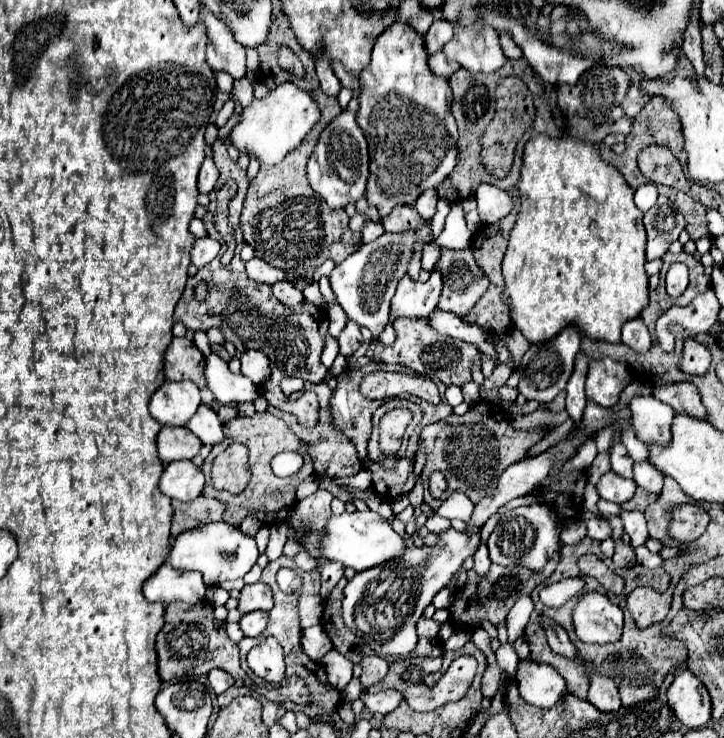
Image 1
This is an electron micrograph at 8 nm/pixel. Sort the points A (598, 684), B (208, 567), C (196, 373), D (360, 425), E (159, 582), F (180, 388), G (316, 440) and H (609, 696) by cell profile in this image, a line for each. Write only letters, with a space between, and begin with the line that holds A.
A H
B
C
D
E
F
G

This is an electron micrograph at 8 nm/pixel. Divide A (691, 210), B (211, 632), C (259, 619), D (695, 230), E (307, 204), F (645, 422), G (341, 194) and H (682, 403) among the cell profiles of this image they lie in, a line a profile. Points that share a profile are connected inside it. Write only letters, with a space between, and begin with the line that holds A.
A D
B
C
E
F
G
H

